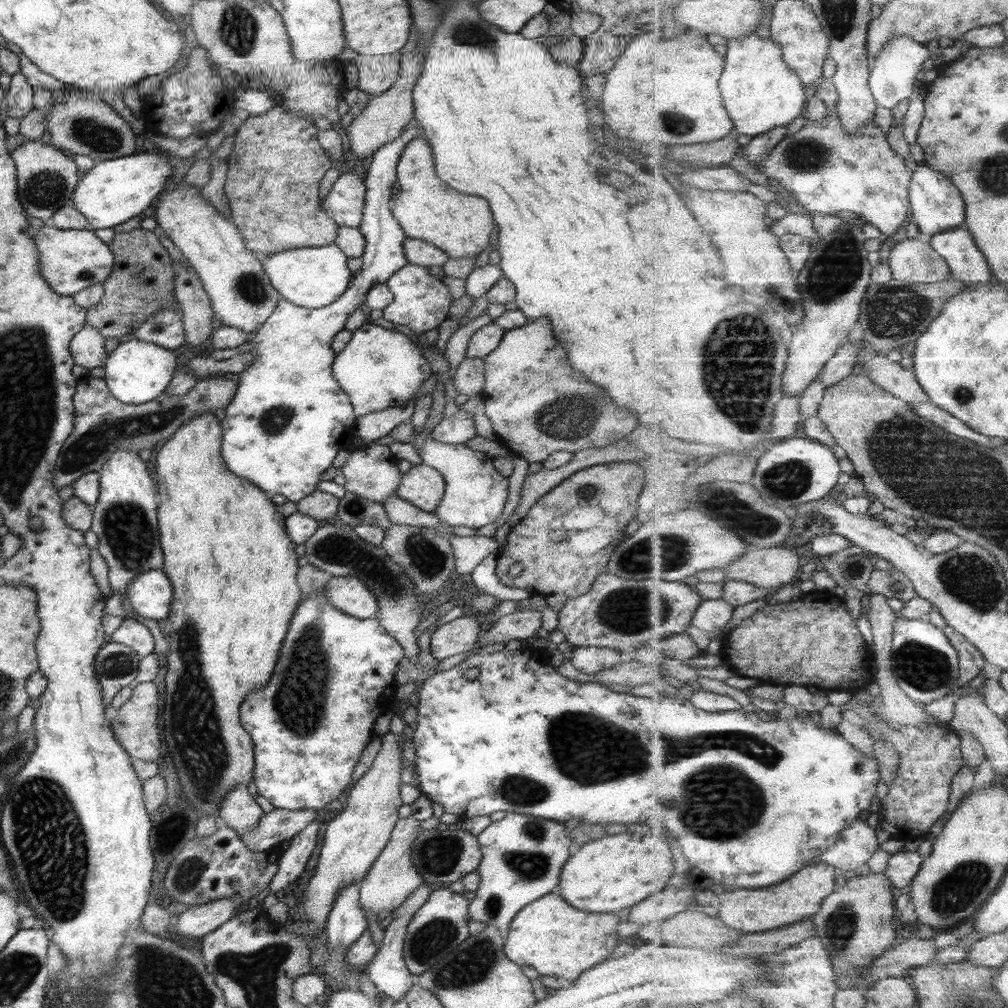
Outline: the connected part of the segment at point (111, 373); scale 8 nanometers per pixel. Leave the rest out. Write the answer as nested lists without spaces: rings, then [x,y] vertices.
[[[137,339],[119,342],[104,359],[102,365],[105,377],[102,380],[111,396],[119,402],[132,405],[149,402],[160,395],[179,366],[169,349]]]

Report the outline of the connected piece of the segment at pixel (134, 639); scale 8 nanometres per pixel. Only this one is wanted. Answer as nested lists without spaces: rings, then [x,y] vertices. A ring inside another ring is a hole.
[[[125,618],[120,623],[117,630],[107,636],[107,641],[129,648],[140,658],[154,653],[154,639],[149,629],[131,618]]]

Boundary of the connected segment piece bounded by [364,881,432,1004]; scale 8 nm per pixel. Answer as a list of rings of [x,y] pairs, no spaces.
[[[423,881],[417,885],[417,888],[405,901],[392,910],[392,919],[387,927],[384,928],[383,945],[371,959],[371,963],[369,963],[367,969],[364,971],[378,990],[381,1000],[386,1004],[401,999],[404,992],[409,990],[411,985],[415,984],[415,976],[407,970],[402,957],[402,944],[411,917],[417,908],[421,908],[421,906],[425,904],[426,898],[431,894],[431,891],[429,883]]]

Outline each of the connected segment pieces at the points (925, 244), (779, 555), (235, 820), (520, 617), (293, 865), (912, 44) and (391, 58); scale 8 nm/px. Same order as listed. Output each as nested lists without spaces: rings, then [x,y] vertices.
[[[924,236],[899,242],[891,249],[890,258],[897,280],[927,284],[953,278],[947,261]]]
[[[771,547],[750,548],[739,560],[732,562],[726,569],[726,581],[743,580],[743,582],[756,584],[761,589],[778,590],[786,584],[793,584],[795,576],[800,572],[801,562],[793,548]]]
[[[245,785],[231,787],[221,799],[217,819],[219,822],[235,829],[238,835],[250,831],[261,816],[261,808]]]
[[[519,608],[513,614],[499,618],[492,627],[485,628],[475,643],[476,648],[487,647],[487,644],[495,642],[505,644],[508,640],[529,641],[535,636],[540,623],[539,611],[524,611]]]
[[[317,821],[310,822],[286,842],[278,869],[269,881],[267,890],[275,893],[281,888],[286,888],[303,872],[317,842],[317,829]]]
[[[898,36],[892,42],[888,42],[888,46],[880,52],[877,58],[871,60],[870,65],[872,72],[870,72],[869,84],[876,104],[893,110],[899,102],[911,98],[916,91],[916,87],[920,85],[917,76],[923,70],[923,64],[929,58],[933,59],[934,57],[935,54],[929,51],[924,43],[917,42],[910,36]]]
[[[402,54],[364,55],[357,64],[358,89],[369,96],[385,92],[395,81],[400,69]]]

